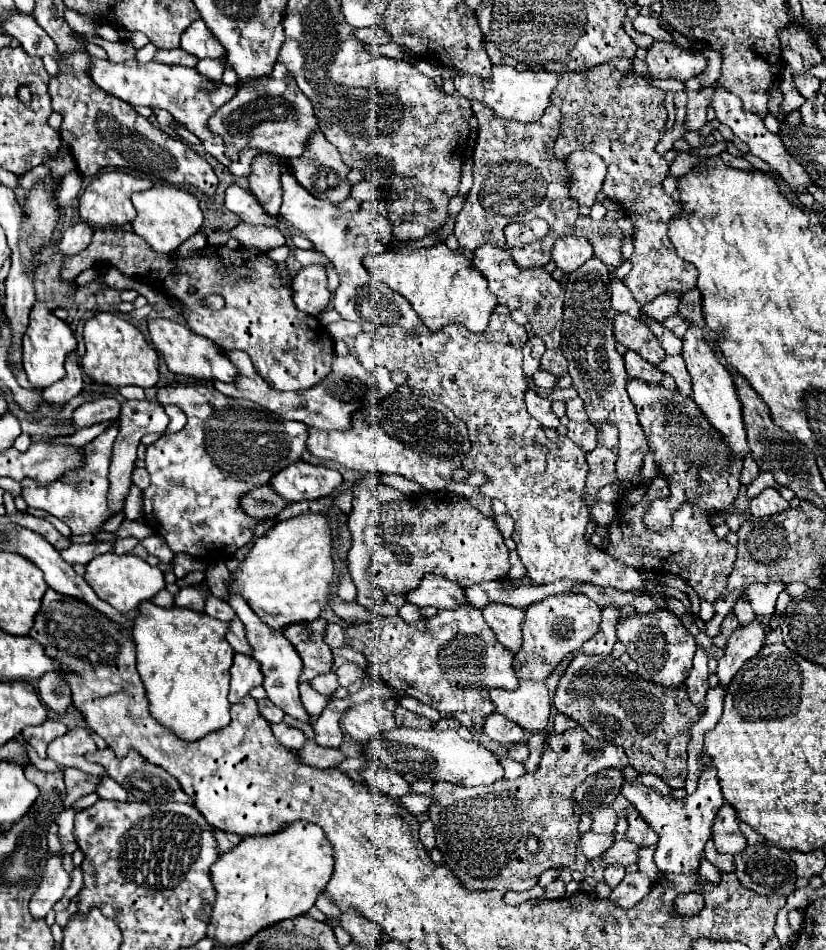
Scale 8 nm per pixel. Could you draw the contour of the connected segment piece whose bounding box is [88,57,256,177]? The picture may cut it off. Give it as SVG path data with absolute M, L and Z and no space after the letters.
M92 57L92 81L106 93L130 103L130 105L148 105L148 107L160 107L166 109L176 121L180 121L184 127L188 127L200 141L206 153L210 153L214 159L218 159L222 165L230 169L230 173L238 177L248 177L252 159L256 157L256 149L242 149L238 153L238 161L228 161L226 157L226 145L208 129L208 117L212 117L219 107L232 99L236 93L236 85L216 85L208 81L206 77L200 77L196 69L188 69L182 65L162 65L156 61L138 63L136 59L124 61L124 63L112 63L108 59L96 59Z

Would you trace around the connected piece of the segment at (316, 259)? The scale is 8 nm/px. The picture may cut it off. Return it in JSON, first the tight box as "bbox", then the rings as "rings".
{"bbox":[292,249,328,267],"rings":[[[292,249],[292,253],[294,253],[294,257],[296,257],[302,265],[312,265],[312,263],[318,263],[318,265],[322,265],[322,267],[326,267],[326,265],[328,265],[328,259],[326,259],[322,253],[318,253],[318,251]]]}

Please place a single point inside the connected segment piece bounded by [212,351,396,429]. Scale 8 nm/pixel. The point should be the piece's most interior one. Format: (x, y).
(350, 385)

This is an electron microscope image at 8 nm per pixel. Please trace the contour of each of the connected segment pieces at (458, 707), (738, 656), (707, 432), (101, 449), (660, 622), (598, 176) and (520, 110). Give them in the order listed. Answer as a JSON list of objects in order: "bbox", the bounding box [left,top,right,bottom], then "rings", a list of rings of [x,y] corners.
[{"bbox":[346,603,520,731],"rings":[[[468,603],[458,605],[456,609],[440,609],[434,617],[430,617],[430,619],[422,617],[416,623],[406,623],[402,617],[394,615],[371,620],[364,625],[348,627],[346,633],[348,633],[348,637],[359,639],[364,644],[363,655],[367,661],[372,663],[372,667],[380,673],[380,677],[390,687],[394,687],[398,693],[410,695],[410,697],[438,709],[440,713],[466,711],[472,717],[478,731],[484,725],[484,717],[494,711],[488,691],[494,687],[516,689],[516,685],[520,683],[514,673],[514,667],[512,667],[514,653],[510,653],[510,649],[500,645],[500,641],[496,639],[492,629],[486,625],[482,611],[470,607]]]},{"bbox":[716,619,764,689],"rings":[[[760,619],[732,633],[724,649],[724,657],[718,661],[716,675],[720,679],[720,687],[728,689],[732,677],[740,671],[740,667],[762,649],[762,641],[764,641],[764,625]]]},{"bbox":[626,379,742,515],"rings":[[[628,379],[626,389],[636,405],[638,421],[646,433],[648,445],[654,451],[656,469],[670,487],[674,505],[700,505],[708,515],[714,511],[730,511],[740,489],[742,459],[732,457],[732,451],[724,445],[724,437],[708,425],[708,419],[700,413],[694,397],[684,397],[680,391],[670,391],[642,379]]]},{"bbox":[22,421,118,535],"rings":[[[114,421],[110,427],[104,429],[102,435],[98,435],[94,441],[82,447],[82,465],[78,469],[60,475],[52,485],[40,485],[38,481],[22,481],[22,497],[26,499],[26,503],[30,507],[44,509],[50,515],[58,517],[72,529],[74,535],[88,535],[100,529],[112,517],[112,511],[108,509],[108,469],[112,461],[112,447],[116,435],[118,421]]]},{"bbox":[616,609,696,687],"rings":[[[654,609],[654,611],[648,611],[648,613],[634,613],[634,615],[620,617],[620,621],[616,625],[616,635],[618,635],[618,641],[622,645],[626,645],[626,651],[630,655],[630,659],[634,659],[638,663],[636,673],[640,677],[652,679],[652,681],[656,681],[664,687],[680,687],[684,683],[684,679],[688,677],[688,673],[692,669],[692,657],[696,653],[696,641],[686,631],[680,617],[676,613],[672,613],[670,609]]]},{"bbox":[564,149,606,207],"rings":[[[582,149],[570,153],[564,163],[570,175],[572,199],[576,199],[580,205],[592,207],[592,203],[596,201],[596,193],[600,191],[606,175],[604,161],[596,153]]]},{"bbox":[454,65,558,123],"rings":[[[492,65],[492,75],[488,81],[480,81],[480,77],[468,77],[468,75],[456,75],[454,87],[456,91],[466,99],[476,99],[486,105],[490,105],[492,113],[502,119],[516,119],[520,123],[530,123],[540,119],[544,109],[550,103],[550,93],[558,83],[556,73],[548,71],[516,71],[510,65]]]}]

